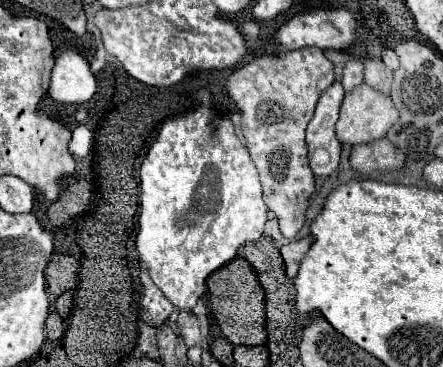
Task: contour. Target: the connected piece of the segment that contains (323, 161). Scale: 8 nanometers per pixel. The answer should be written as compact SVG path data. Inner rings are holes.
M333 82L329 92L323 92L311 122L307 124L309 166L315 176L331 176L339 166L341 144L335 136L335 124L343 102L341 82Z

